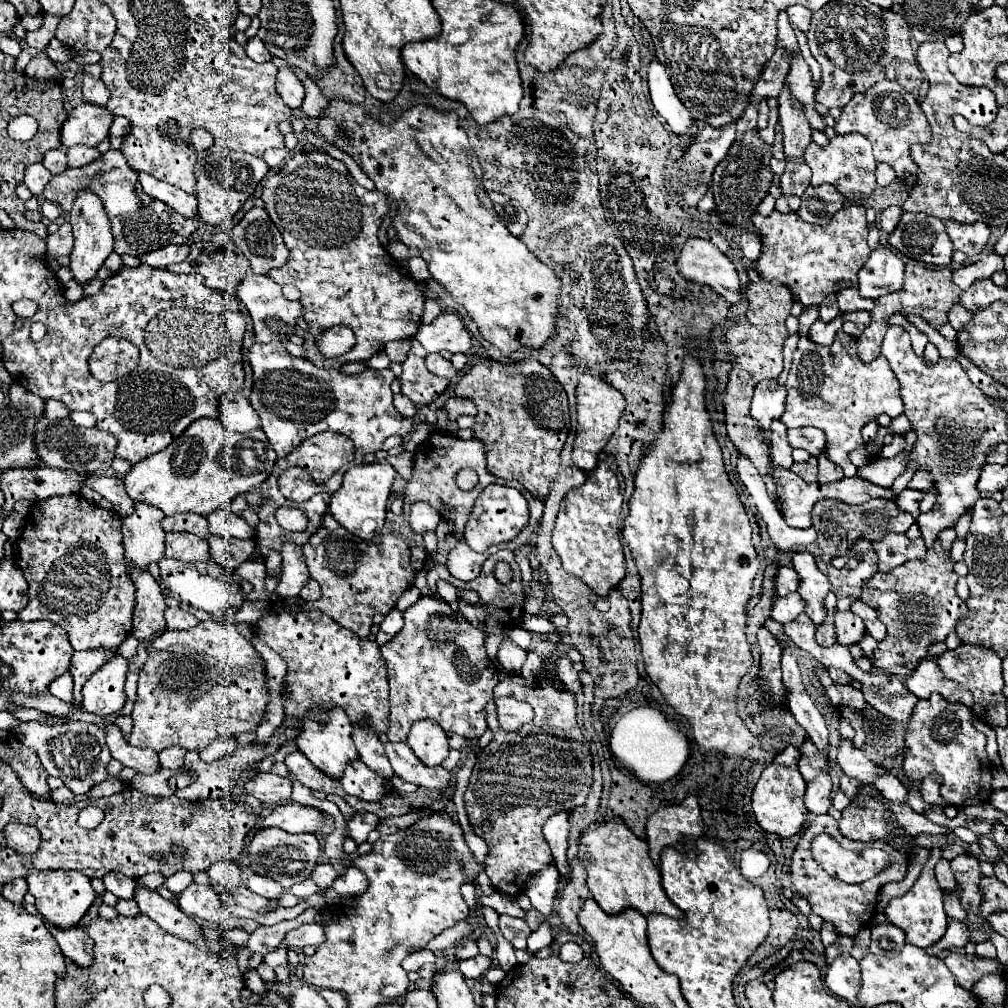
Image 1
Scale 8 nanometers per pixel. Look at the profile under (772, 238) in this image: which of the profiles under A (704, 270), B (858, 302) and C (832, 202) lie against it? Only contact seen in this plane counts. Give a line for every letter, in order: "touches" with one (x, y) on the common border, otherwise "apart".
A: apart
B: touches (846, 288)
C: touches (820, 224)

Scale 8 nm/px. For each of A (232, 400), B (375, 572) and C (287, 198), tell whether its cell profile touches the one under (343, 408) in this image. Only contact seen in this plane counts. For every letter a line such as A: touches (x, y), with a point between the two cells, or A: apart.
A: touches (254, 410)
B: apart
C: touches (321, 366)

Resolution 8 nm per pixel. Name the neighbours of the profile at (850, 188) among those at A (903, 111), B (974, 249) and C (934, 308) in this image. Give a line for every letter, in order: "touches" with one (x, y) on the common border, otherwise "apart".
A: touches (866, 138)
B: apart
C: apart

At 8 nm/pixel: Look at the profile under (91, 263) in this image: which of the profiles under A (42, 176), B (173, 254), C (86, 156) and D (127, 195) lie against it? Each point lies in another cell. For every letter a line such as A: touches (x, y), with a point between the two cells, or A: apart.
A: apart
B: apart
C: apart
D: touches (102, 206)

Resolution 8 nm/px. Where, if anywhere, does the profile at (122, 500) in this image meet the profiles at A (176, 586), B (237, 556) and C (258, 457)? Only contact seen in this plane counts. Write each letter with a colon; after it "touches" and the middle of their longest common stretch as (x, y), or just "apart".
A: apart
B: apart
C: touches (126, 490)

